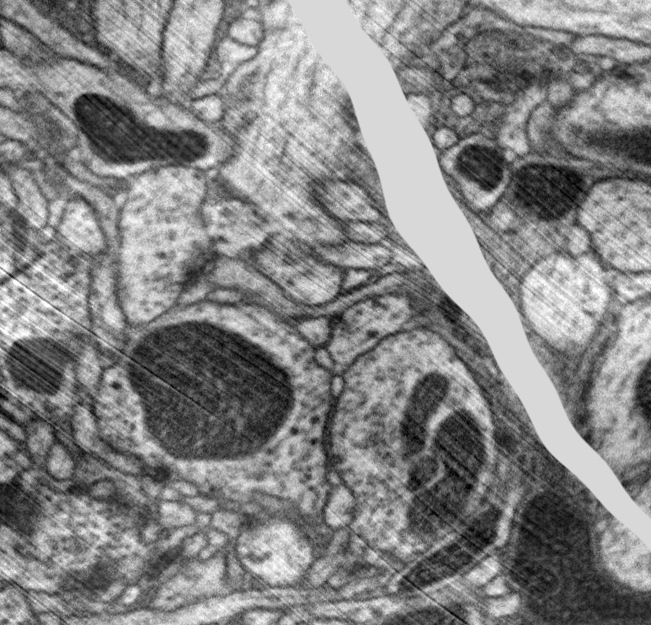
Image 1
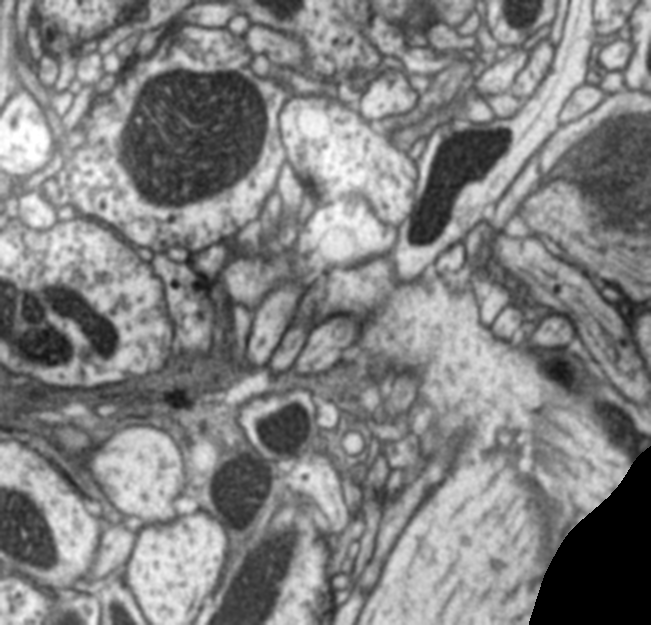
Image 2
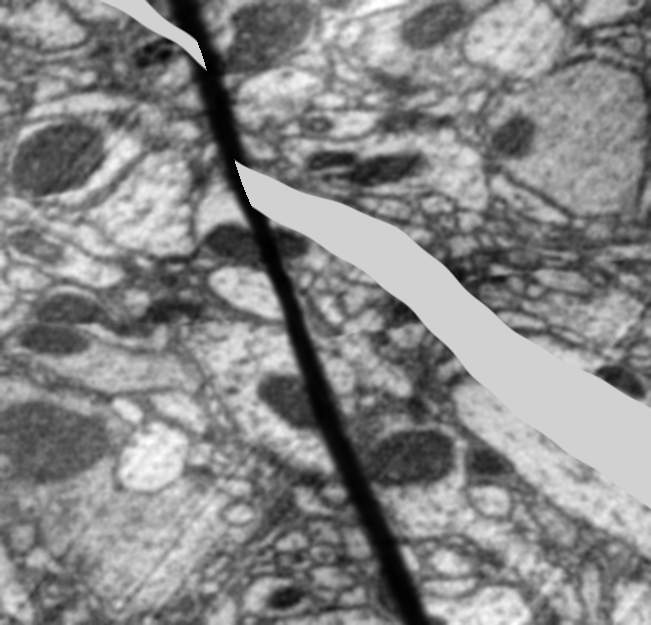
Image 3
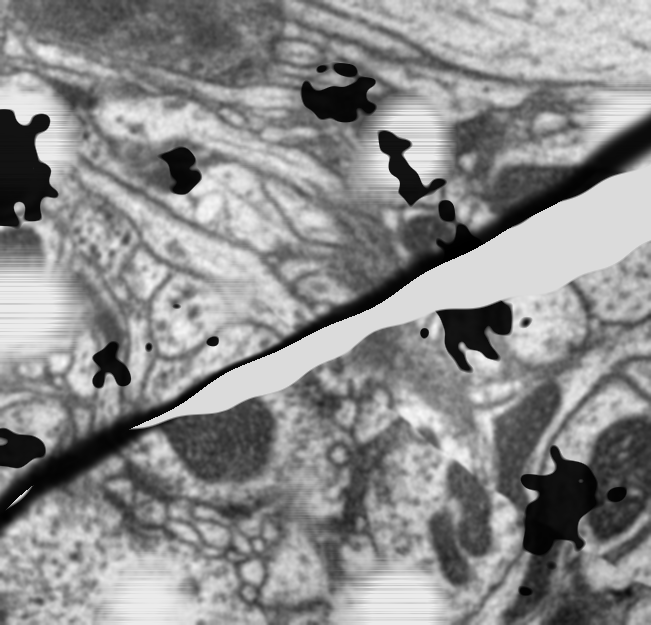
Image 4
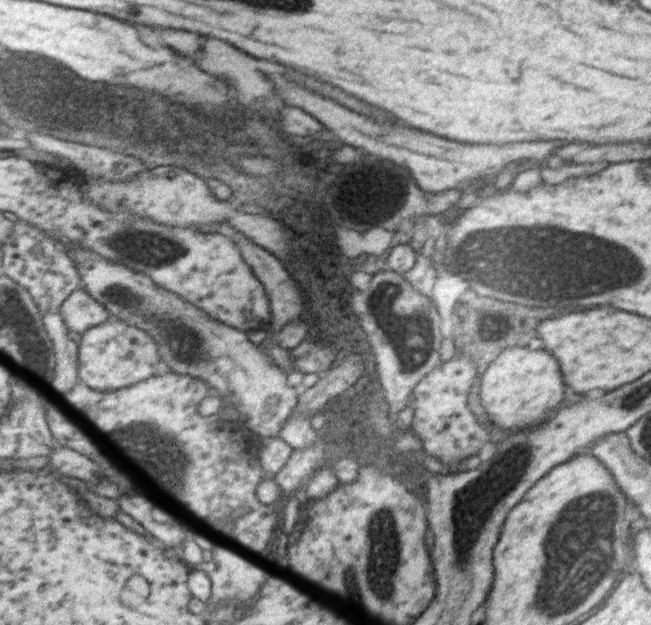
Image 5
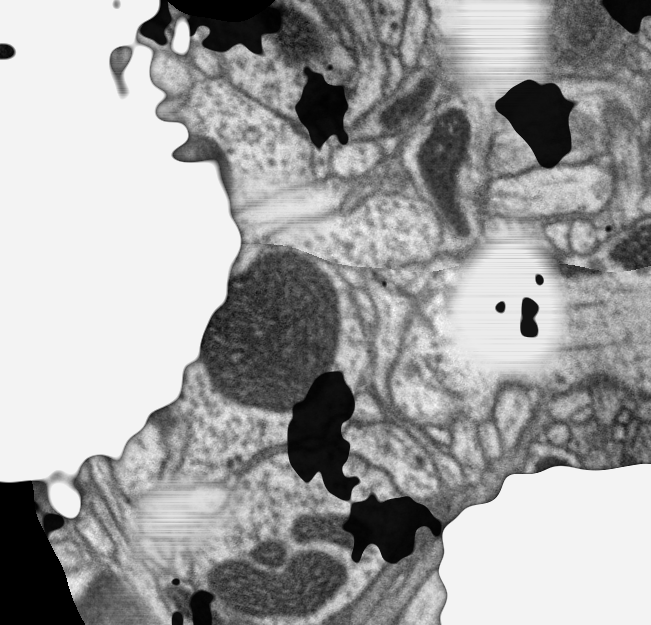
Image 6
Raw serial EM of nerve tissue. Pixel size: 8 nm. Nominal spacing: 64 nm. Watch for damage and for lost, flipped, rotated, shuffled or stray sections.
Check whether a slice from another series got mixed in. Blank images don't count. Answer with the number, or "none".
3

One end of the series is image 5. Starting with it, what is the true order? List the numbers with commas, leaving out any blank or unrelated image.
5, 4, 2, 1, 6

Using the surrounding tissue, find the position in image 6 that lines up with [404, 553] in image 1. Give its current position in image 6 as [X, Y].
[194, 572]

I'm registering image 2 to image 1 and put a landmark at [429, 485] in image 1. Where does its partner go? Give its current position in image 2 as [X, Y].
[17, 308]

